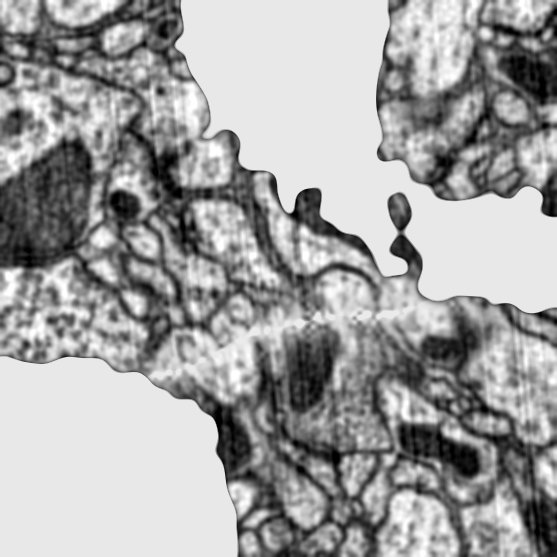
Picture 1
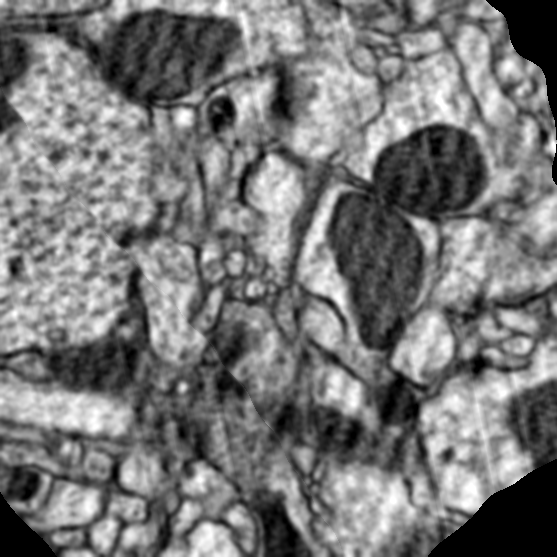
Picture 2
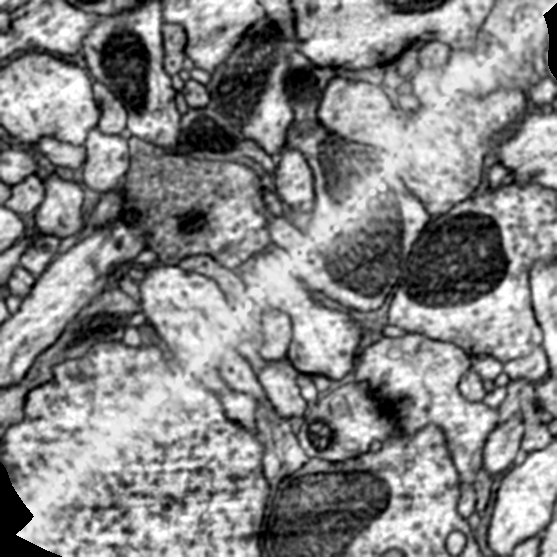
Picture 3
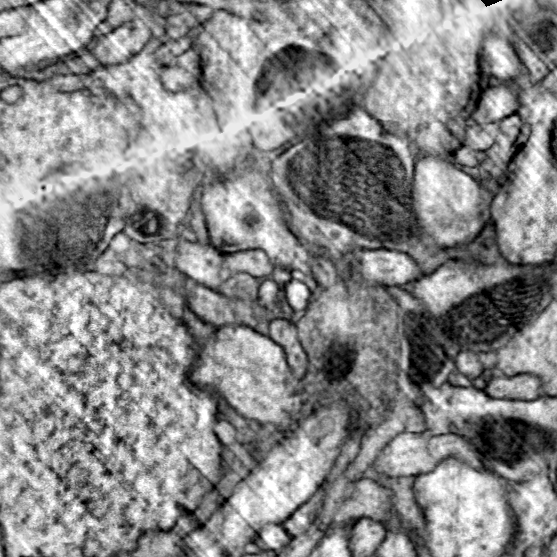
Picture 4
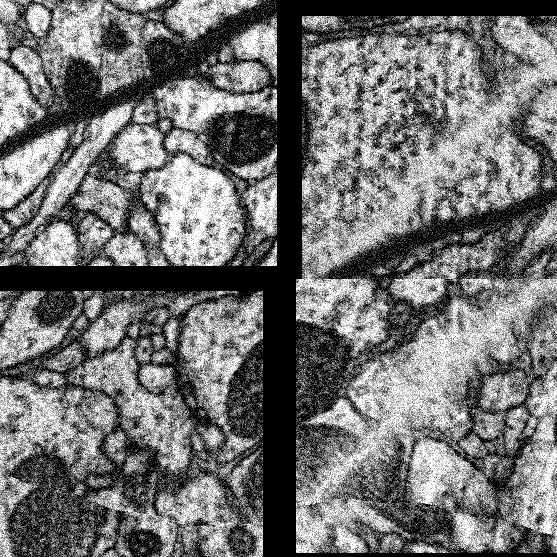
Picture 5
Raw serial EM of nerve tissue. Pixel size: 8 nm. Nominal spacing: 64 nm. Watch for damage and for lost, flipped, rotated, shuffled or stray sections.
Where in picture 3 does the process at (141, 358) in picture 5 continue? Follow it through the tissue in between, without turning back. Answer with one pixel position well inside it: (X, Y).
(494, 396)

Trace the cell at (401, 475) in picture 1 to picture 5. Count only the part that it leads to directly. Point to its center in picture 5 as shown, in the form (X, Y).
(178, 140)

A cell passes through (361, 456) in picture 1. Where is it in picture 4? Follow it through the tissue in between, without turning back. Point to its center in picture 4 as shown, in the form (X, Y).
(407, 456)

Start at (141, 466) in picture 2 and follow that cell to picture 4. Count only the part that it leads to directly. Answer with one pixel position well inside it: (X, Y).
(364, 499)

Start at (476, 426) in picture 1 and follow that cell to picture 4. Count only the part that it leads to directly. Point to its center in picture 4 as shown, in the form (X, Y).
(527, 387)

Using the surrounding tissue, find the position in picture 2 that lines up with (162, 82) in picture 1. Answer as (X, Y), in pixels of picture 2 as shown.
(333, 48)

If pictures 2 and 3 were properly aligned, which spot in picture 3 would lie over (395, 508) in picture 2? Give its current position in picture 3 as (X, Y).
(236, 0)

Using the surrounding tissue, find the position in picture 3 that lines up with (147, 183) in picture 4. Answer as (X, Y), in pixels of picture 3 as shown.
(355, 431)

